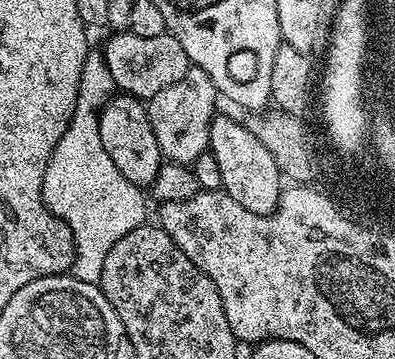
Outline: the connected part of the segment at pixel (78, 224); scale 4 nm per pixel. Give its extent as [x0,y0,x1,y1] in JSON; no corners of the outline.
[43,50,148,284]

